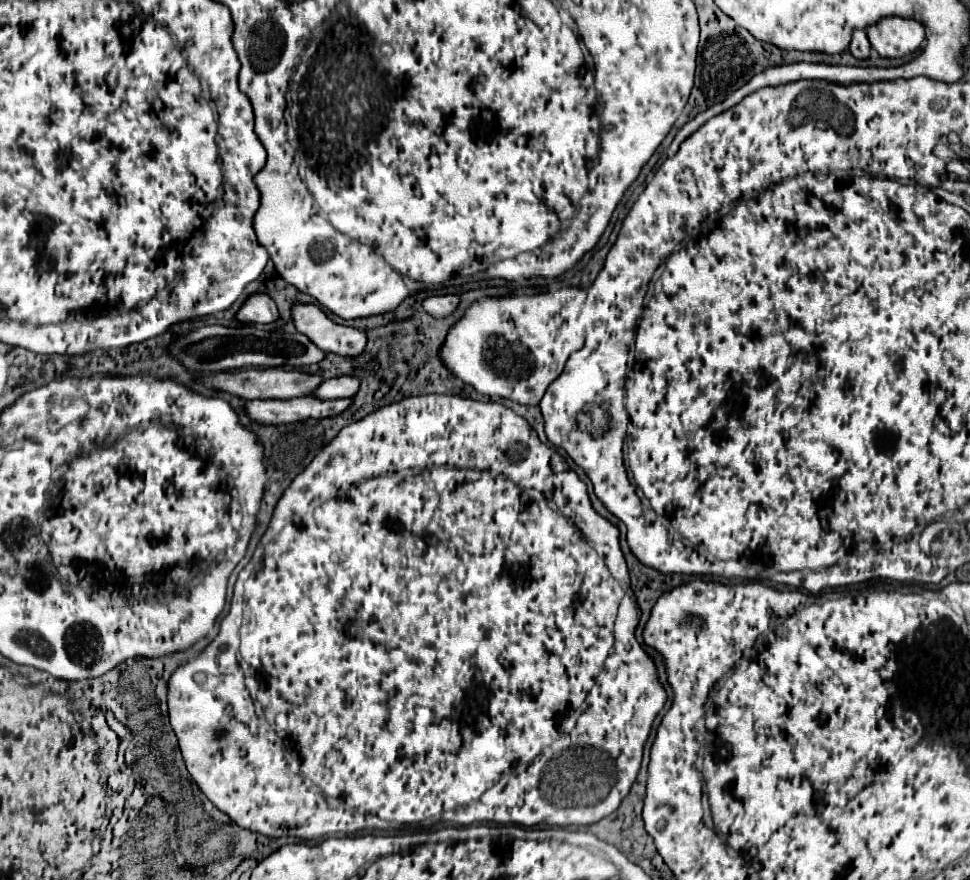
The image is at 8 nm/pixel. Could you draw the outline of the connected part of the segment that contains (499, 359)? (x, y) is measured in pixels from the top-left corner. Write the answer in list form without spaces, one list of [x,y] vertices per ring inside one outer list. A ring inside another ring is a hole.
[[[584,287],[550,289],[538,295],[510,293],[504,297],[476,299],[466,307],[466,313],[448,329],[444,347],[440,347],[440,361],[460,381],[472,385],[482,395],[512,399],[522,405],[538,405],[548,385],[562,373],[570,353],[582,349],[584,345],[584,327],[578,321],[584,299]]]

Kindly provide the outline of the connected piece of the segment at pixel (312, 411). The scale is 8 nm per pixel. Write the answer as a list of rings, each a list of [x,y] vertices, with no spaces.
[[[294,397],[294,399],[252,399],[244,401],[244,411],[250,419],[262,425],[294,423],[304,419],[324,419],[342,413],[350,407],[350,399],[322,401],[314,397]]]

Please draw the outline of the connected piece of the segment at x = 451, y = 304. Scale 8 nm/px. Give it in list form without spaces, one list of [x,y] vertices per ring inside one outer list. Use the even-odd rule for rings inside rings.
[[[434,295],[434,297],[426,297],[422,301],[422,307],[426,313],[430,313],[432,317],[446,317],[450,315],[458,305],[458,295]]]

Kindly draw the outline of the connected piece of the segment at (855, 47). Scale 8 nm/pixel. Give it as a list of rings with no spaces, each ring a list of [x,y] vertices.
[[[854,31],[852,33],[852,43],[850,43],[850,53],[858,59],[868,59],[870,57],[870,43],[866,37],[866,31]]]

